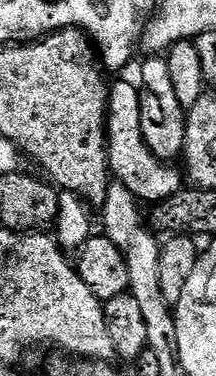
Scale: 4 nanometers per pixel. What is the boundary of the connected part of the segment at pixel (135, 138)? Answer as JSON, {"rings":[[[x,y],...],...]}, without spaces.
{"rings":[[[118,82],[109,87],[106,96],[106,151],[110,161],[110,173],[128,192],[132,192],[139,203],[157,204],[166,198],[171,198],[176,191],[183,189],[184,174],[181,169],[177,170],[177,165],[163,164],[154,157],[154,153],[148,148],[148,144],[142,135],[140,128],[140,96],[139,87],[130,82]]]}

